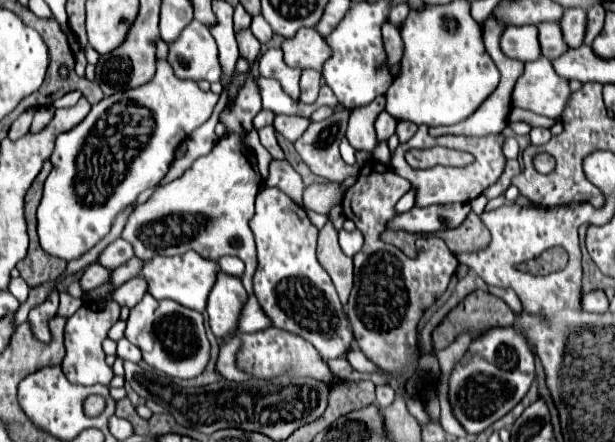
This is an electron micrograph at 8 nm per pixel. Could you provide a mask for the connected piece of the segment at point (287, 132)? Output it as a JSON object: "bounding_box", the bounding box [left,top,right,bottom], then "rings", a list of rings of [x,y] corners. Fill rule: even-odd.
{"bounding_box":[273,114,309,142],"rings":[[[277,114],[275,120],[273,120],[273,128],[283,134],[287,140],[295,142],[309,126],[309,120],[307,118],[301,118],[301,116],[285,116],[285,114]]]}

